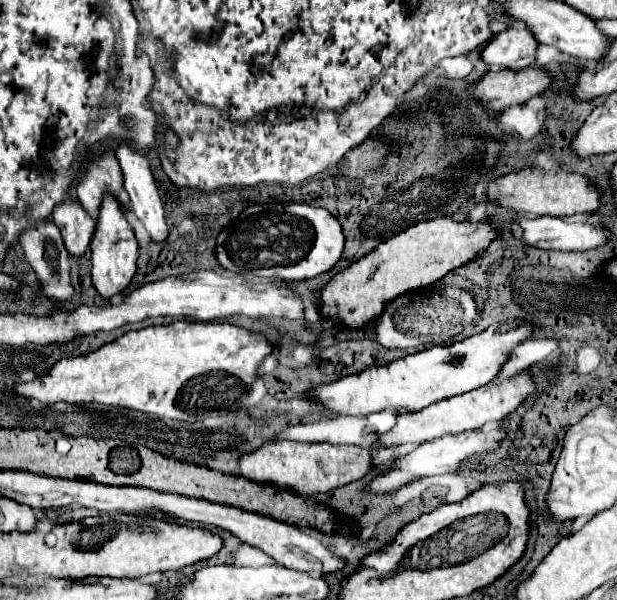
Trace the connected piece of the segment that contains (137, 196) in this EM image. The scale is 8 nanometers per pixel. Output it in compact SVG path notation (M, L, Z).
M119 144L115 148L115 156L123 170L125 190L131 196L133 212L145 224L153 242L165 242L167 224L149 160L143 152L131 148L129 144Z

